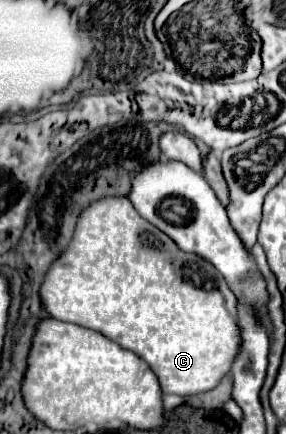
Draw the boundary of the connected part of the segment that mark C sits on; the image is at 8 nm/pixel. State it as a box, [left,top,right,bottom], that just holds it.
[39,197,241,409]

